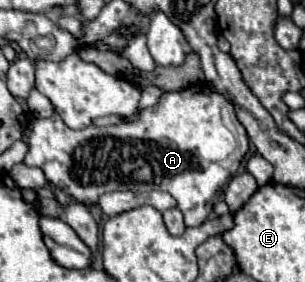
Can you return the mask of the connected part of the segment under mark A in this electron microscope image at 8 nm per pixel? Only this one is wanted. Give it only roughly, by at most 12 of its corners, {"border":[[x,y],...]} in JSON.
{"border":[[208,85],[138,119],[26,131],[24,163],[78,203],[168,191],[208,219],[250,145]]}

